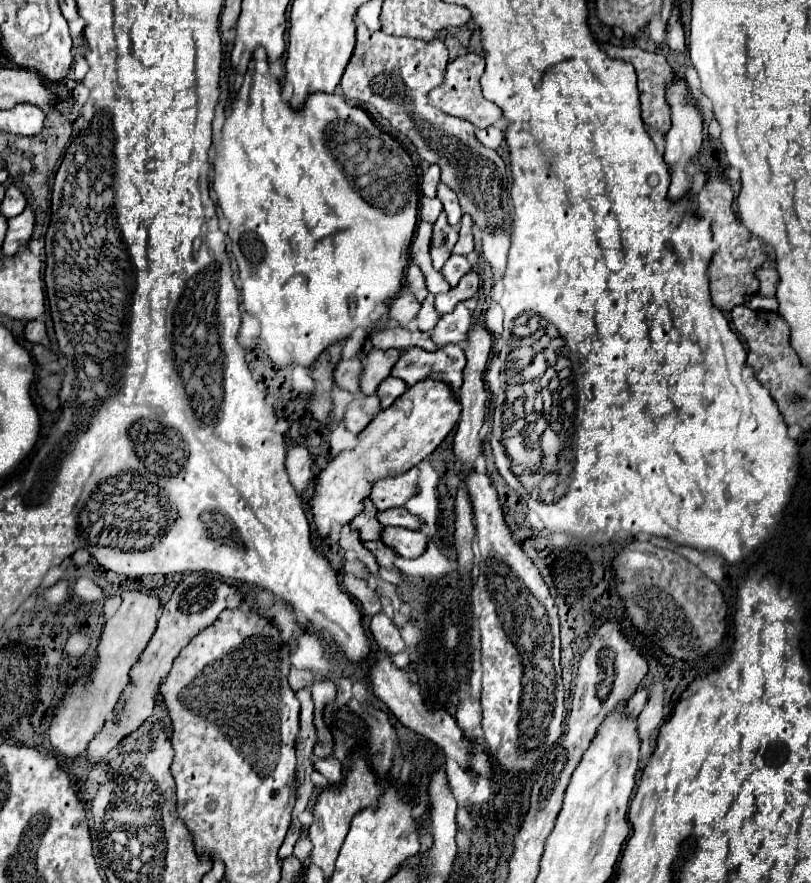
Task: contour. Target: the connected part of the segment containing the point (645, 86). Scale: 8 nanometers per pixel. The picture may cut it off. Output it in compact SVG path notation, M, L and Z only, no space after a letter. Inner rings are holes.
M602 43L604 53L608 53L608 57L612 59L622 59L626 63L632 63L638 75L638 89L640 89L640 101L642 101L642 121L648 127L654 127L658 133L666 135L668 127L672 127L670 121L670 107L668 107L668 99L666 99L666 89L668 83L674 81L674 69L672 65L666 61L666 57L662 53L646 53L638 47L616 47L612 43Z

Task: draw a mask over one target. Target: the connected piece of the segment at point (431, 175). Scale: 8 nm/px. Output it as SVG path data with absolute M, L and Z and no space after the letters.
M430 165L428 171L426 171L424 177L422 177L420 191L422 191L426 197L436 197L436 187L438 187L438 183L440 183L440 167Z

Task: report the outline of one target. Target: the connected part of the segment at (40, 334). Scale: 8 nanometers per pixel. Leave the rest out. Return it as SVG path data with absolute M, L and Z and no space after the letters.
M38 319L36 321L28 321L24 335L26 335L26 339L30 343L42 343L44 347L50 345L50 339L48 339L48 333L46 333L46 325L42 321L38 321Z

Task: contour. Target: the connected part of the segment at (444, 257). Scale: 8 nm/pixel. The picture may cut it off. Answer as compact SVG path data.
M442 213L438 217L438 221L434 223L434 235L432 235L432 263L434 267L440 271L444 267L444 263L450 259L452 255L452 247L458 241L458 231L454 227L448 225L446 215Z

